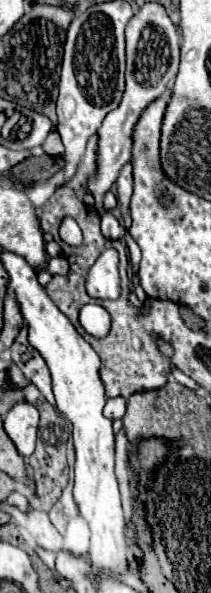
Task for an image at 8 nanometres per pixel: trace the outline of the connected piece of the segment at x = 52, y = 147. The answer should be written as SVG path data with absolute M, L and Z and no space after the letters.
M56 129L48 135L48 139L44 141L44 151L46 153L50 153L50 155L54 155L54 157L64 157L65 159L65 150L62 149L62 141L60 141L60 137L58 137L58 133L56 133Z

